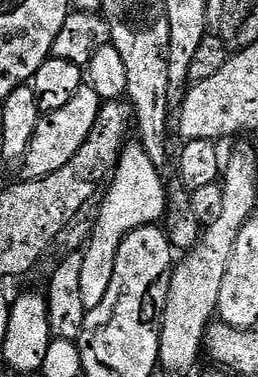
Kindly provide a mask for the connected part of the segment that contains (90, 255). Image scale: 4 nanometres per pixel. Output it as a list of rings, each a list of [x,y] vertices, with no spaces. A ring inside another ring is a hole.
[[[132,141],[120,155],[120,163],[110,179],[107,188],[108,196],[96,215],[96,224],[92,227],[92,240],[84,251],[82,261],[82,305],[85,312],[98,309],[102,305],[102,297],[106,297],[106,289],[110,289],[110,281],[114,281],[114,261],[118,253],[118,245],[134,229],[156,225],[165,218],[170,207],[170,195],[164,192],[164,179],[161,168],[154,165],[148,156],[148,150],[139,141]]]

